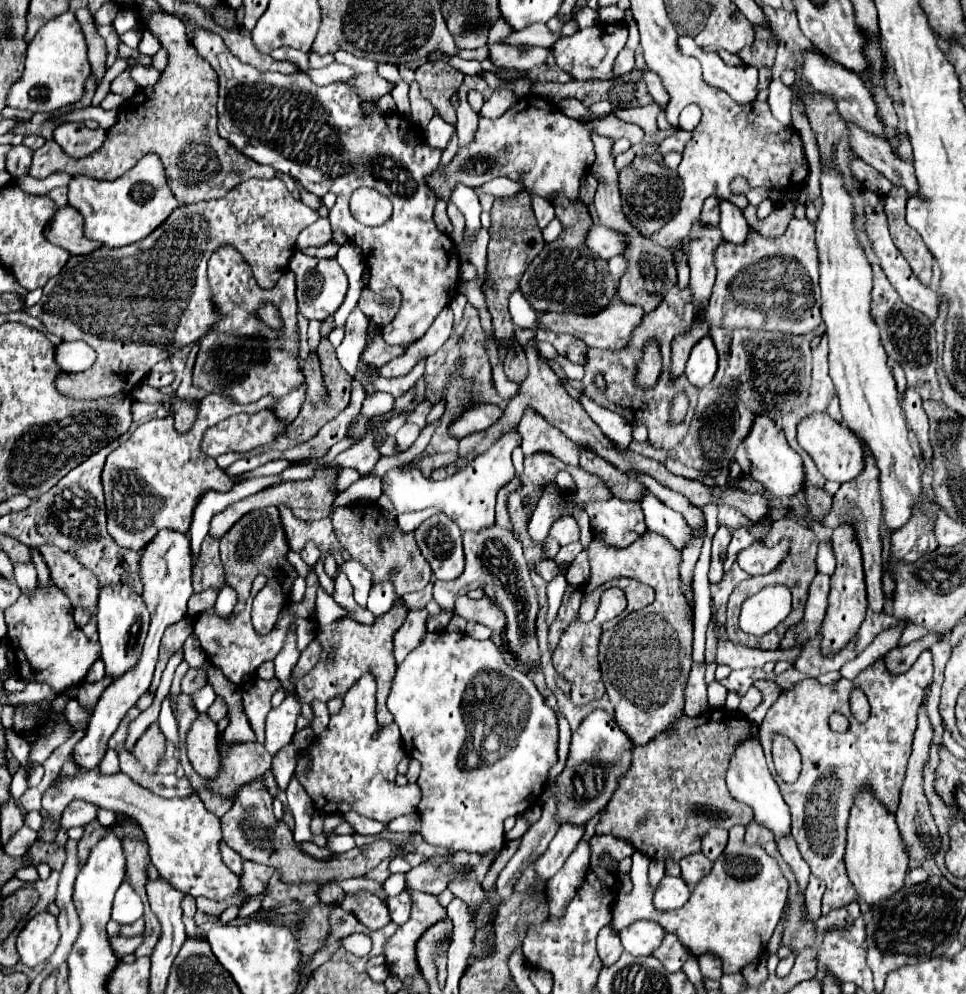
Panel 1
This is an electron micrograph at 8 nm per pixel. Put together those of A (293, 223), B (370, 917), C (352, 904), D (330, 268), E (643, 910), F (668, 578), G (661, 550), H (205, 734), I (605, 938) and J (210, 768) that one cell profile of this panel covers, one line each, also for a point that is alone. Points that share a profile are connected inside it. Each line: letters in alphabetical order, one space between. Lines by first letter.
A
B C
D
E
F G
H J
I

